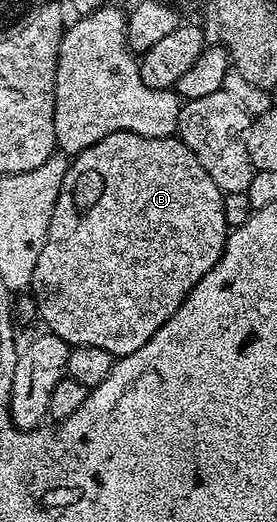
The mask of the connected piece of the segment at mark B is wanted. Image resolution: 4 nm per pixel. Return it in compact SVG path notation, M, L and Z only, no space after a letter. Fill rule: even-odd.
M119 130L113 134L107 134L98 144L88 146L80 154L71 159L70 168L62 180L62 188L58 192L58 200L54 204L54 212L50 216L50 228L46 232L46 244L42 244L42 252L38 255L38 264L34 267L34 276L30 287L31 297L34 299L34 310L45 322L47 329L57 334L62 340L68 342L69 347L82 344L94 344L94 348L106 348L113 356L123 356L130 352L138 352L174 312L188 299L188 294L218 264L218 260L224 255L224 245L228 243L230 228L226 224L226 212L224 211L224 191L210 180L206 168L190 152L187 144L180 141L179 137L147 138L138 136L134 132Z

